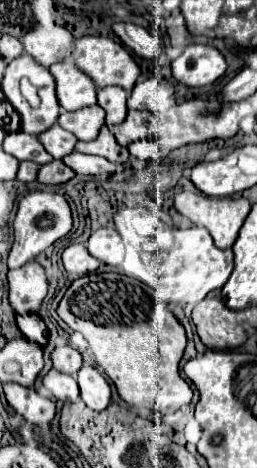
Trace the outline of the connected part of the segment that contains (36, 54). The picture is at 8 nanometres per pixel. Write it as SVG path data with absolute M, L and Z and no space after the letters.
M63 27L55 31L31 29L21 39L21 43L25 53L31 55L43 67L51 67L53 63L65 61L73 53L73 35Z

